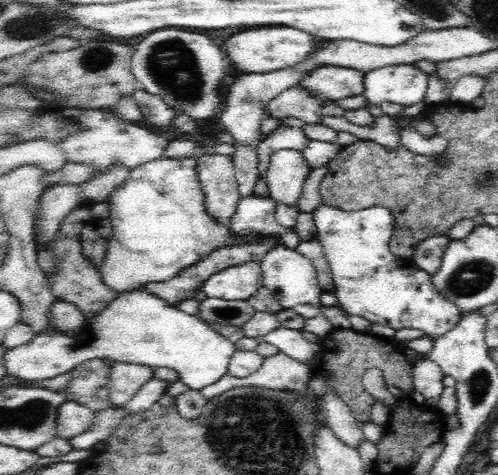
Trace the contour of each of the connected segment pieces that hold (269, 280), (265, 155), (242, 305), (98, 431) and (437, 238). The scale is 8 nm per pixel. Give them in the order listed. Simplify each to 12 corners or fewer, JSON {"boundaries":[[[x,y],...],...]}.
{"boundaries":[[[278,243],[260,262],[263,284],[284,309],[321,310],[316,268]],[[291,116],[281,119],[258,144],[258,174],[266,174],[278,150],[306,148],[307,124]],[[206,298],[198,319],[208,325],[242,326],[256,309],[248,300]],[[123,406],[97,411],[92,424],[70,439],[72,447],[94,447],[120,426]],[[434,235],[414,248],[410,259],[430,275],[442,266],[451,239]]]}

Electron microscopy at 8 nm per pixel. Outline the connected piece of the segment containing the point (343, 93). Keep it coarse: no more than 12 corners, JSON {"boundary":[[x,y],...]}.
{"boundary":[[322,65],[299,82],[332,101],[363,94],[365,71]]}

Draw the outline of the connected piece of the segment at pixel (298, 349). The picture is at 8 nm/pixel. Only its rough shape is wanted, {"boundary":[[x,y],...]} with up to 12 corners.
{"boundary":[[280,327],[262,339],[278,351],[310,362],[323,349],[304,339],[302,330]]}

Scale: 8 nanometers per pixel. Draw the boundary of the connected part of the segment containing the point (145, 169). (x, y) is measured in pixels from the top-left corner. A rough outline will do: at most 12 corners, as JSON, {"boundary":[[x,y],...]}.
{"boundary":[[196,158],[129,172],[99,274],[120,294],[237,242]]}

